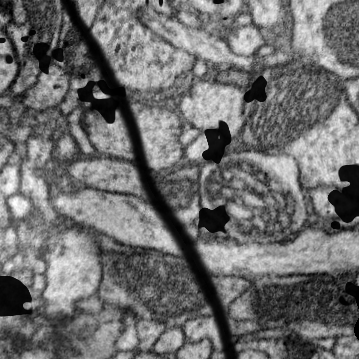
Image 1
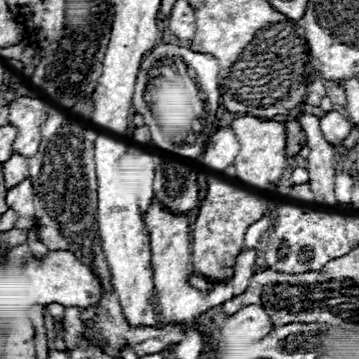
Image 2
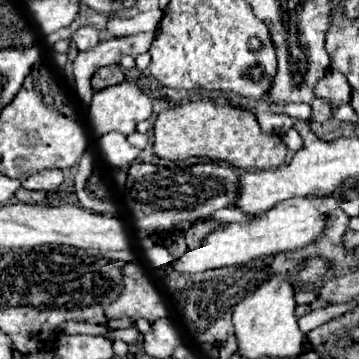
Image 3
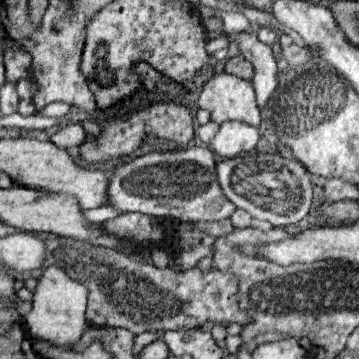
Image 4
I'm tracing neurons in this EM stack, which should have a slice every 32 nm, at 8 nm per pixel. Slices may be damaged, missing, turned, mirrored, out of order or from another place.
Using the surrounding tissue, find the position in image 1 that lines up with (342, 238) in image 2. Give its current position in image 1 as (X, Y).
(110, 16)

